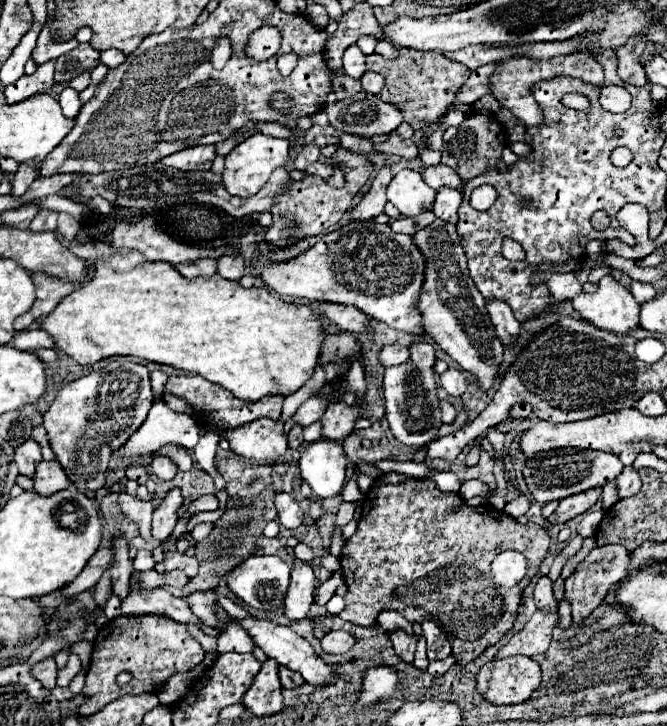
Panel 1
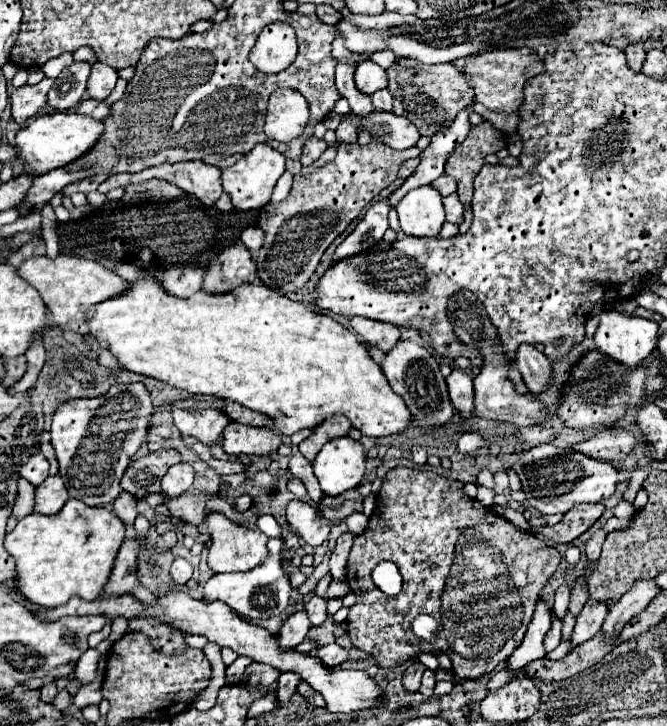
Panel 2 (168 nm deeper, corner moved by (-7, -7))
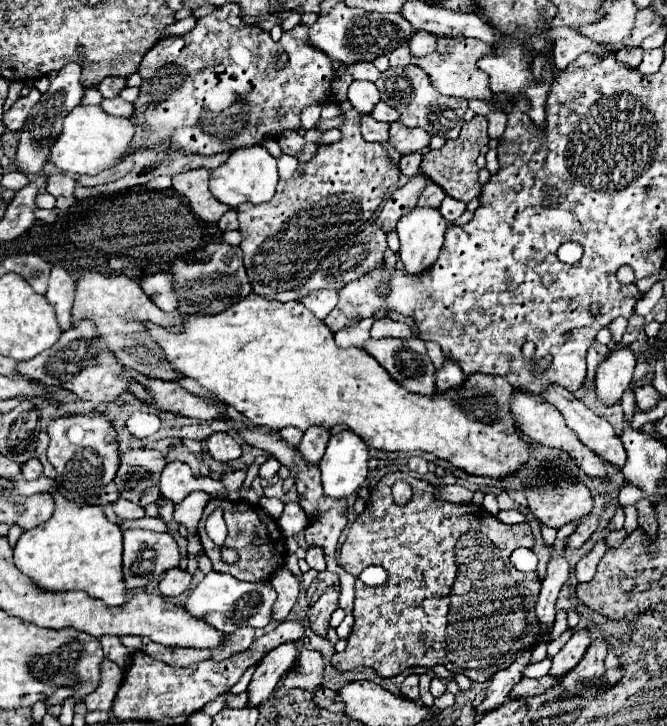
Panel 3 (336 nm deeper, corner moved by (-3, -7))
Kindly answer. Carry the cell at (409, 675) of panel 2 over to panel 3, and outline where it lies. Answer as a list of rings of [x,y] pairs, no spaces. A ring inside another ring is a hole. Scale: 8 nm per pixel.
[[[408,675],[400,687],[402,695],[408,699],[418,699],[418,675]]]

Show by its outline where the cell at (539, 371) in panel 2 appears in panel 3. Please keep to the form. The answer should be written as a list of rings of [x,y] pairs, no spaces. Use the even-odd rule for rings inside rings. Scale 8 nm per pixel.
[[[550,383],[546,389],[542,389],[540,395],[542,395],[542,399],[548,399],[548,403],[552,403],[552,405],[564,415],[566,425],[578,435],[578,439],[580,439],[586,447],[590,447],[590,449],[596,451],[600,457],[604,457],[606,461],[610,461],[610,463],[614,463],[616,467],[622,469],[622,465],[624,465],[624,461],[626,461],[626,451],[624,451],[624,445],[622,445],[620,437],[616,435],[616,431],[612,429],[612,425],[610,425],[606,419],[594,415],[594,413],[592,413],[588,407],[584,407],[566,387],[560,387],[560,385],[556,385],[556,383]]]

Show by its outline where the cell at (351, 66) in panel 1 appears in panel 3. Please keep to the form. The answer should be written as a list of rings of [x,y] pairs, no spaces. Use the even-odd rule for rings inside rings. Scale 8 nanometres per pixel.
[[[354,81],[352,87],[348,87],[348,101],[360,113],[370,113],[380,101],[380,91],[372,81]]]

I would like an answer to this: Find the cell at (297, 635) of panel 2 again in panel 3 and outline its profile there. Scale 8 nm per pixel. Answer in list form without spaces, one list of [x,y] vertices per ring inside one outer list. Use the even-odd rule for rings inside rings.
[[[282,643],[280,647],[276,647],[276,651],[268,651],[268,655],[258,663],[252,681],[248,685],[250,695],[248,705],[258,707],[262,701],[270,699],[280,679],[290,671],[296,655],[298,655],[296,643]]]

